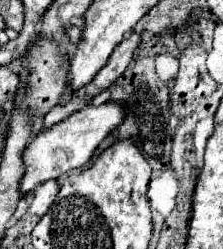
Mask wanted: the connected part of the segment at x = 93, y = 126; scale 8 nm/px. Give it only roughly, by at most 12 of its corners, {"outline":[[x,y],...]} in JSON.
{"outline":[[116,102],[42,130],[22,154],[22,196],[90,162],[122,124]]}

